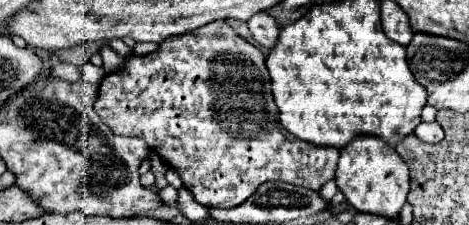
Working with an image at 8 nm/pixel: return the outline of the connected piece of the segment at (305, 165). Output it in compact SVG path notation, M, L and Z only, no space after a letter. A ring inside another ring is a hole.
M223 20L169 38L153 54L125 58L121 70L109 72L101 80L95 112L115 134L145 140L151 152L181 176L195 200L211 208L235 208L269 180L319 190L337 168L337 148L313 146L281 128L263 52L237 36Z

